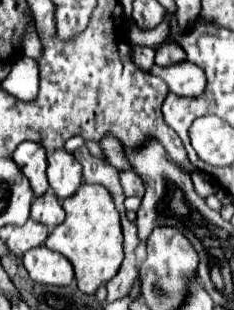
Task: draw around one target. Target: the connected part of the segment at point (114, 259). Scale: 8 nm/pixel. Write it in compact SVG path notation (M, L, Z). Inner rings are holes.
M85 183L75 195L63 201L63 209L67 217L49 233L45 245L51 251L59 251L71 261L81 291L95 293L101 285L117 275L123 261L123 235L119 225L119 213L105 187Z

